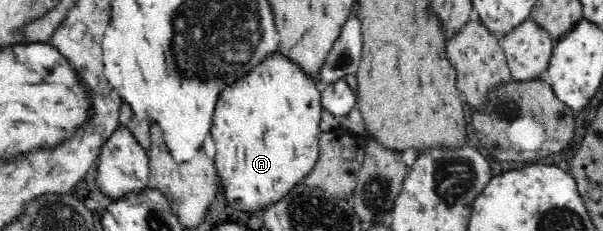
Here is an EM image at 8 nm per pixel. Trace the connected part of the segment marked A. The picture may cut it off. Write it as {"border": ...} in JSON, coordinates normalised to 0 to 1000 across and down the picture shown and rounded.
{"border":[[[463,216],[443,234],[406,329],[367,385],[348,567],[358,632],[357,727],[386,900],[426,922],[436,887],[474,844],[488,797],[504,788],[504,762],[519,727],[527,680],[527,597],[534,571],[527,537],[536,502],[531,385],[526,342]]]}

